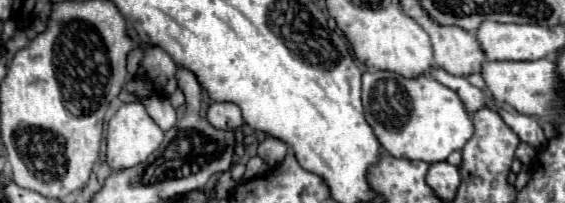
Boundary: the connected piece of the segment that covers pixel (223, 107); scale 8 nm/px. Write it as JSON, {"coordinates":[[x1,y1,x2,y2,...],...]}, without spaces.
{"coordinates":[[213,102,209,108,207,108,207,120,217,126,217,128,223,128,223,130,235,130,237,134,237,140,243,138,241,134,241,110,231,104,231,102]]}

